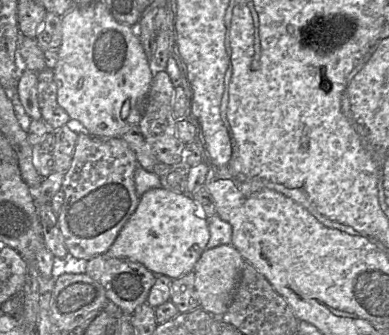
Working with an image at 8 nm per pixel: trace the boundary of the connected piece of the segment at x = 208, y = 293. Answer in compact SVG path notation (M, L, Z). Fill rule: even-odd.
M232 244L204 250L193 269L199 308L213 317L222 317L233 300L244 262L240 252Z

